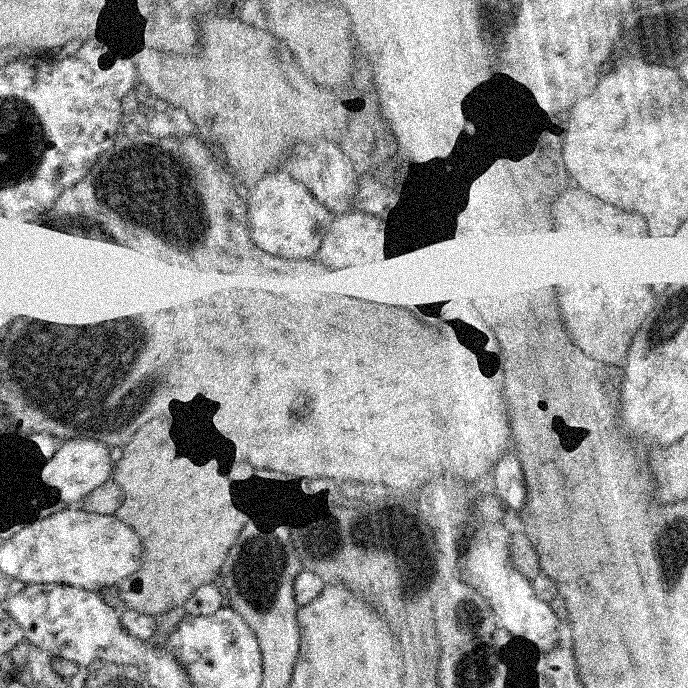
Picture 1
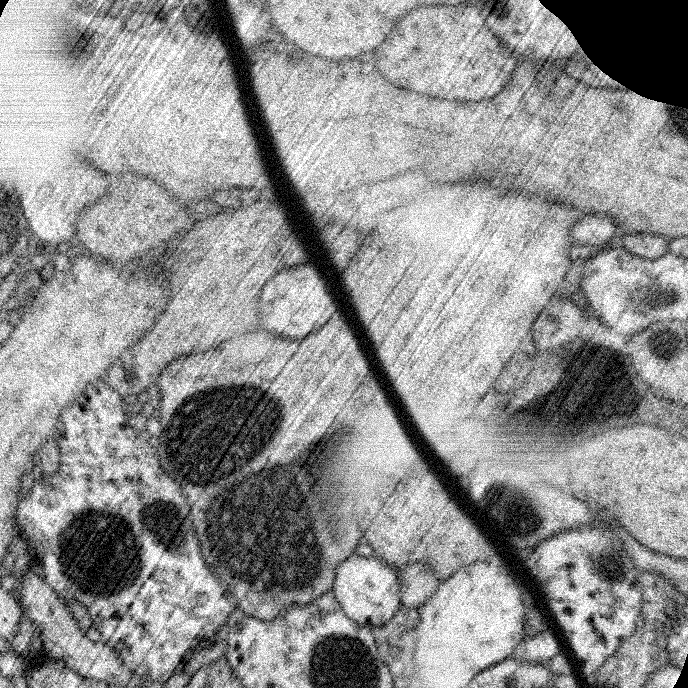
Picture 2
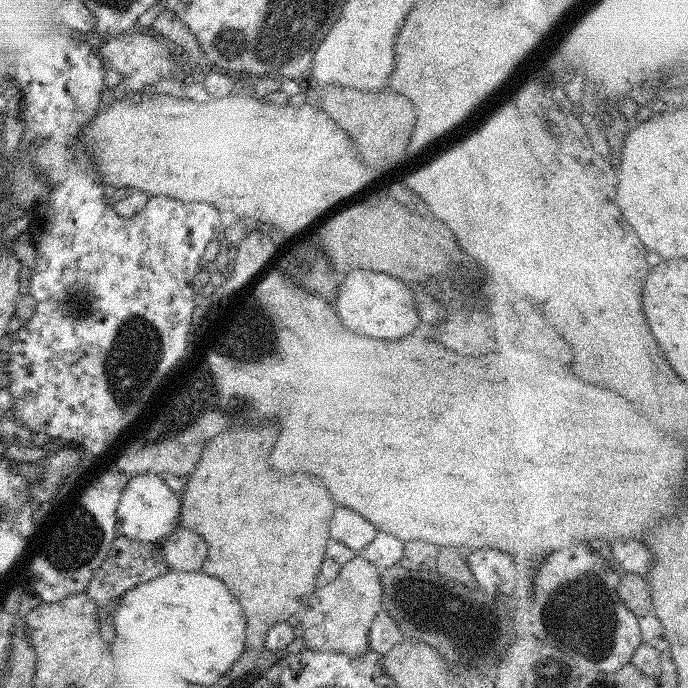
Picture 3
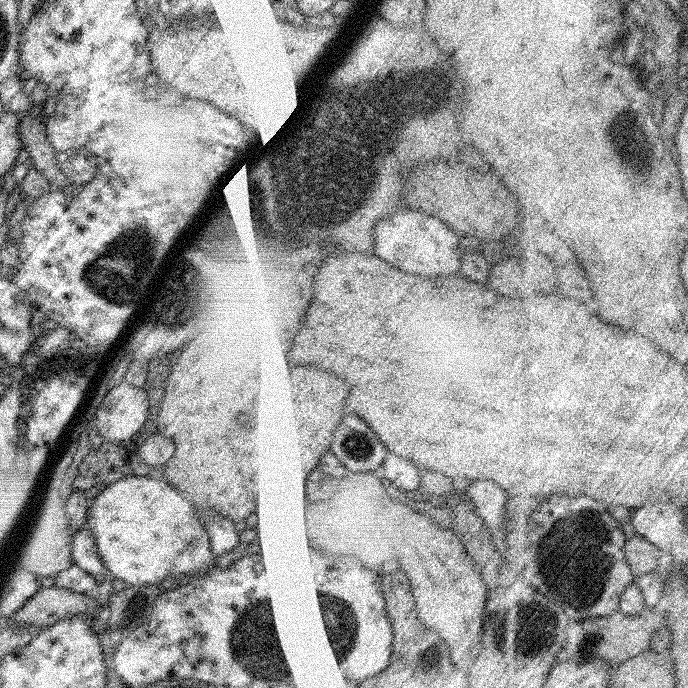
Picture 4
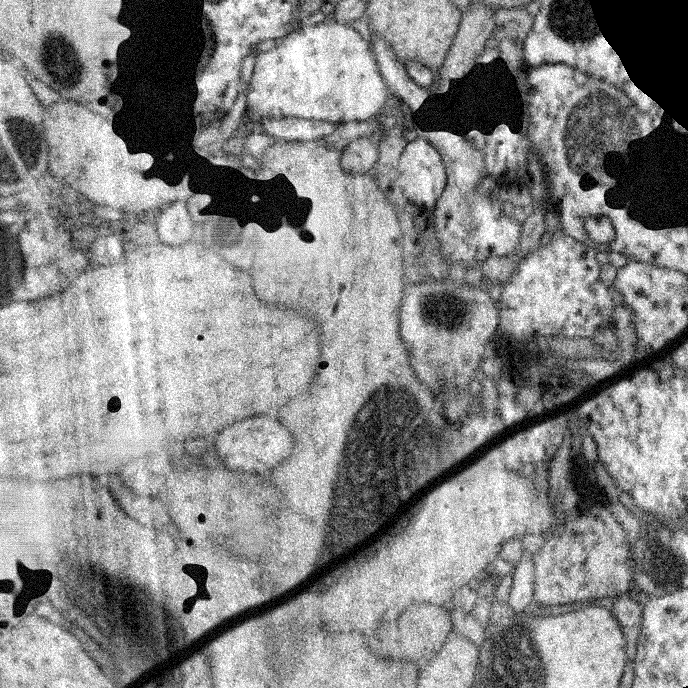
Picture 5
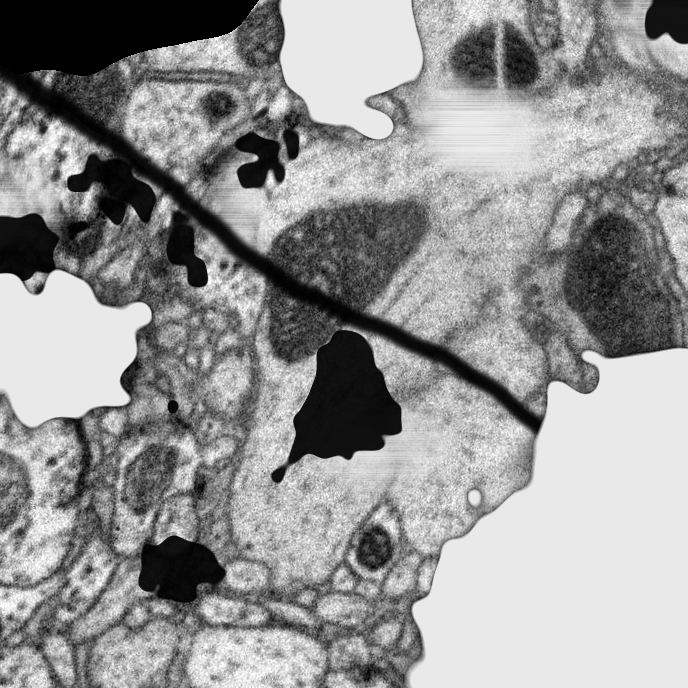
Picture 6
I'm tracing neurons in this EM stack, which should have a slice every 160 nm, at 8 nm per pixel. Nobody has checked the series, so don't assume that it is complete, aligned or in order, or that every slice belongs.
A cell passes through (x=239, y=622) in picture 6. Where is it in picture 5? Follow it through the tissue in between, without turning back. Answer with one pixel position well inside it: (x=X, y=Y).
(x=284, y=128)

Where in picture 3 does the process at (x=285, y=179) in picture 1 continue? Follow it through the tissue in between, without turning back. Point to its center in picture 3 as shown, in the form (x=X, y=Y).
(x=375, y=305)

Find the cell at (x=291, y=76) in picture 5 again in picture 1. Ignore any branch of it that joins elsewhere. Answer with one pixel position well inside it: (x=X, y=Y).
(x=90, y=551)

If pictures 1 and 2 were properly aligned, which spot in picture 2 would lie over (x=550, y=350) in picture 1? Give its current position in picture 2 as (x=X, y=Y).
(x=460, y=142)

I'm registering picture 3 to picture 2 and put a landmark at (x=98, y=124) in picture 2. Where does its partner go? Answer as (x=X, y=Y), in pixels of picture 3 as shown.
(x=435, y=71)

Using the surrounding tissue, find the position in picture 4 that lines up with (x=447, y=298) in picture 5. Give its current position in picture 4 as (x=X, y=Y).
(x=167, y=293)

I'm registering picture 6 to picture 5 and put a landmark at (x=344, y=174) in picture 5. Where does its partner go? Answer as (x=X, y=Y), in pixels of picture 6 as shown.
(x=248, y=565)

